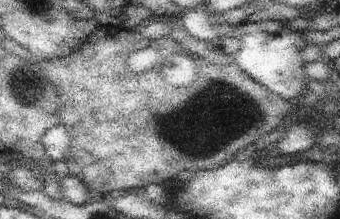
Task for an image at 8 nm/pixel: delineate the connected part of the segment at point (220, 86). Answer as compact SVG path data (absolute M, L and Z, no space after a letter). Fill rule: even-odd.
M99 25L94 29L88 38L70 54L62 57L54 57L51 59L41 59L39 65L46 72L50 82L56 87L58 98L60 99L60 118L61 124L66 127L66 130L71 134L72 142L69 153L63 158L67 164L67 169L71 175L77 176L93 193L95 197L105 197L114 190L137 190L146 188L149 184L166 183L168 180L176 182L178 175L182 170L189 172L198 169L214 168L214 166L222 166L230 162L234 157L238 157L249 145L256 145L260 142L260 138L264 134L272 132L274 128L282 126L284 120L290 116L290 112L296 112L296 108L290 105L290 102L280 95L270 92L268 88L250 78L244 70L238 66L234 61L228 65L211 64L208 60L198 57L196 54L190 53L180 43L177 43L170 35L166 38L151 40L146 38L141 31L128 30L122 27L115 27L114 25ZM153 45L159 52L160 58L158 63L154 64L152 68L141 73L135 73L128 65L128 56L141 48ZM176 53L186 53L193 58L197 66L197 77L194 82L187 87L172 86L162 74L162 67L167 60L170 60Z

